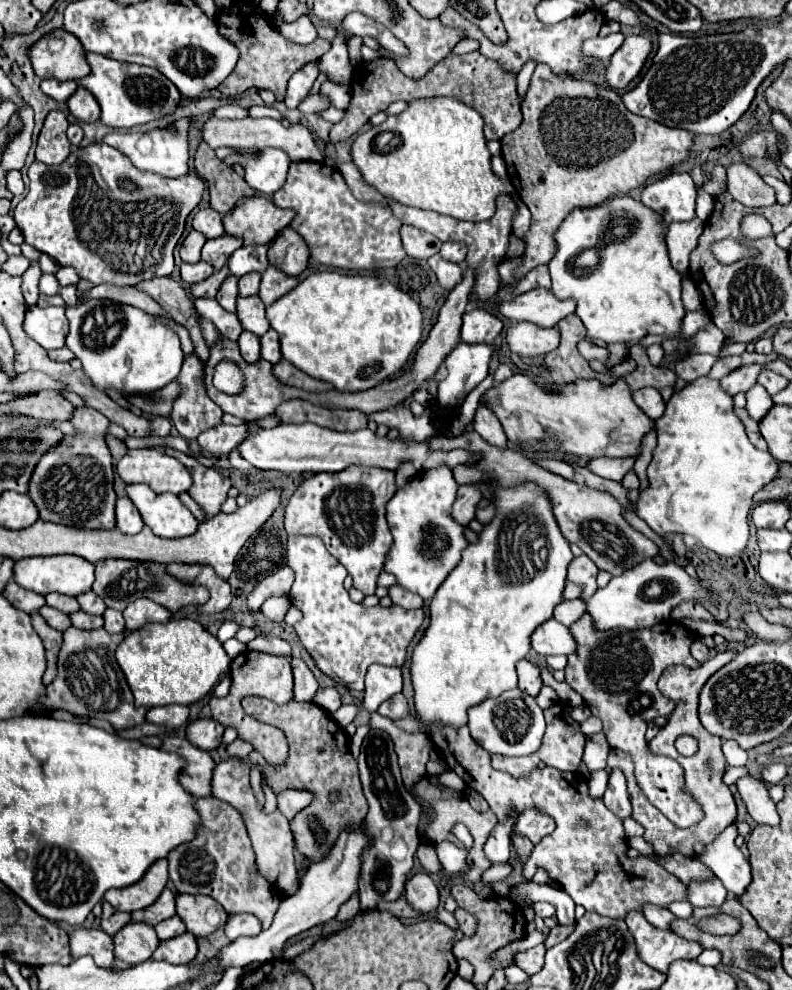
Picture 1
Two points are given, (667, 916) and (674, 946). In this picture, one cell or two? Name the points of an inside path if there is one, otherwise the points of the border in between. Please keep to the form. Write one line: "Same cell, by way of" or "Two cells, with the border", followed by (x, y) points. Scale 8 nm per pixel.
Two cells, with the border (642, 912), (645, 919), (651, 925), (657, 927), (657, 929), (672, 930)

